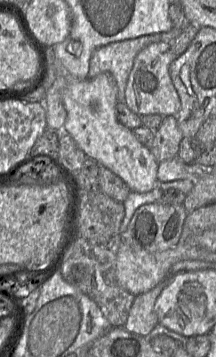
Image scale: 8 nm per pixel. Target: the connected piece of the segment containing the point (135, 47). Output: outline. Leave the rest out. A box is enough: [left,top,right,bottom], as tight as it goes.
[88,27,182,102]

